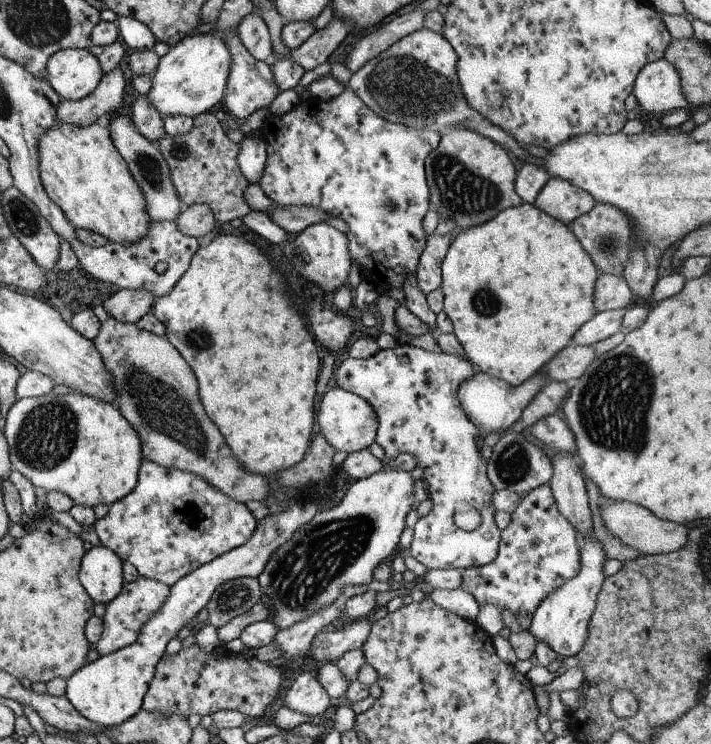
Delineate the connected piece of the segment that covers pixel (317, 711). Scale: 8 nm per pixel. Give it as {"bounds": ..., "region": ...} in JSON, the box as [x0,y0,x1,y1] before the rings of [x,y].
{"bounds":[281,670,329,717],"region":[[[305,670],[294,680],[290,688],[283,692],[281,706],[309,717],[322,717],[329,706],[329,697],[315,678],[315,671]]]}

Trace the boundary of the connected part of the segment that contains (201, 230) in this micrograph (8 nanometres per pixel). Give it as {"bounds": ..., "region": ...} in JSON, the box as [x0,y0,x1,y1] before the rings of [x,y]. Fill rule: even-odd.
{"bounds":[174,204,216,238],"region":[[[192,204],[181,209],[174,221],[181,234],[195,238],[211,232],[216,222],[211,209],[205,204]]]}

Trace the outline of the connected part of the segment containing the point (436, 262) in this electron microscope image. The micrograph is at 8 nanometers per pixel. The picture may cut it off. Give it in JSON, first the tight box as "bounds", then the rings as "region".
{"bounds":[415,230,454,295],"region":[[[433,230],[426,238],[425,248],[415,269],[417,286],[424,295],[439,289],[441,284],[440,264],[451,244],[453,235],[454,233],[439,235]]]}

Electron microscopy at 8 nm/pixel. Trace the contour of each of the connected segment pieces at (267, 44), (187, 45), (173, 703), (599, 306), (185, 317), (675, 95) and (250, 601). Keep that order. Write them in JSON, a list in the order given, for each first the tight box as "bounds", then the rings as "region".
[{"bounds":[237,10,273,61],"region":[[[255,10],[241,18],[241,22],[237,24],[237,36],[241,45],[256,61],[270,61],[273,53],[271,38],[267,25]]]},{"bounds":[147,32,231,119],"region":[[[205,32],[184,36],[175,43],[175,46],[169,47],[165,55],[159,57],[158,65],[151,76],[151,88],[147,92],[147,100],[161,117],[189,116],[193,119],[197,114],[211,110],[223,98],[227,76],[229,76],[229,64],[231,64],[231,54],[219,35]]]},{"bounds":[141,643,281,718],"region":[[[193,643],[189,648],[181,648],[172,656],[167,656],[167,654],[161,656],[154,666],[154,673],[147,692],[143,696],[141,708],[147,712],[154,710],[161,712],[166,717],[172,717],[173,714],[178,717],[183,716],[183,718],[191,714],[203,716],[213,714],[218,710],[235,710],[247,718],[262,717],[277,695],[279,680],[281,676],[276,662],[260,662],[251,655],[230,656],[226,653],[225,656],[223,654],[213,656],[213,654],[205,654]]]},{"bounds":[593,274,633,313],"region":[[[601,274],[594,284],[593,310],[596,313],[607,312],[608,310],[623,310],[633,303],[632,296],[622,276]]]},{"bounds":[152,235,319,476],"region":[[[219,235],[214,238],[207,246],[199,246],[195,254],[191,257],[189,266],[185,274],[171,288],[169,294],[154,299],[152,305],[152,313],[159,322],[164,326],[164,335],[175,350],[181,355],[181,358],[189,364],[189,368],[193,370],[195,378],[197,378],[197,393],[199,402],[207,414],[207,418],[217,426],[217,430],[221,432],[225,444],[229,446],[231,454],[235,456],[235,460],[243,466],[243,468],[253,474],[259,476],[269,476],[269,474],[277,474],[281,470],[292,468],[302,458],[307,448],[309,448],[309,438],[311,438],[311,428],[313,428],[314,406],[315,400],[315,378],[317,378],[317,370],[319,370],[319,356],[317,356],[317,348],[309,332],[303,326],[301,316],[297,314],[297,310],[293,308],[293,304],[289,302],[289,298],[285,296],[285,282],[279,276],[279,272],[270,265],[266,256],[244,238],[234,235]]]},{"bounds":[631,59,688,114],"region":[[[665,59],[654,60],[638,70],[631,94],[638,110],[647,114],[663,114],[675,108],[688,108],[681,92],[675,68]]]},{"bounds":[205,577,261,628],"region":[[[237,577],[221,583],[205,604],[208,619],[206,623],[219,628],[232,618],[245,614],[259,603],[261,592],[257,577]]]}]

